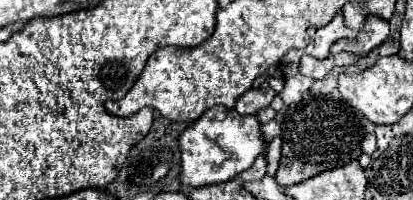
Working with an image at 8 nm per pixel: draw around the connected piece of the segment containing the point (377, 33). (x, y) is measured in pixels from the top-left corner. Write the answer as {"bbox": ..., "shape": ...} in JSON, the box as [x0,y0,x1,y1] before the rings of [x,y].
{"bbox":[331,16,389,56],"shape":[[[369,16],[365,20],[363,30],[357,34],[357,38],[353,40],[339,40],[331,46],[331,54],[339,54],[339,52],[353,52],[357,56],[365,56],[369,54],[373,48],[377,48],[381,42],[385,42],[389,36],[389,22],[381,20],[377,16]]]}

